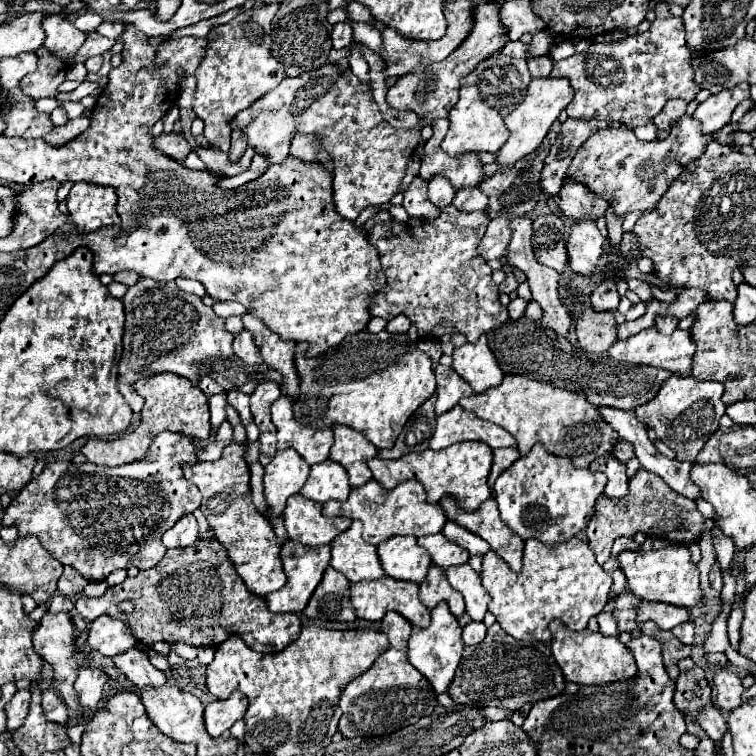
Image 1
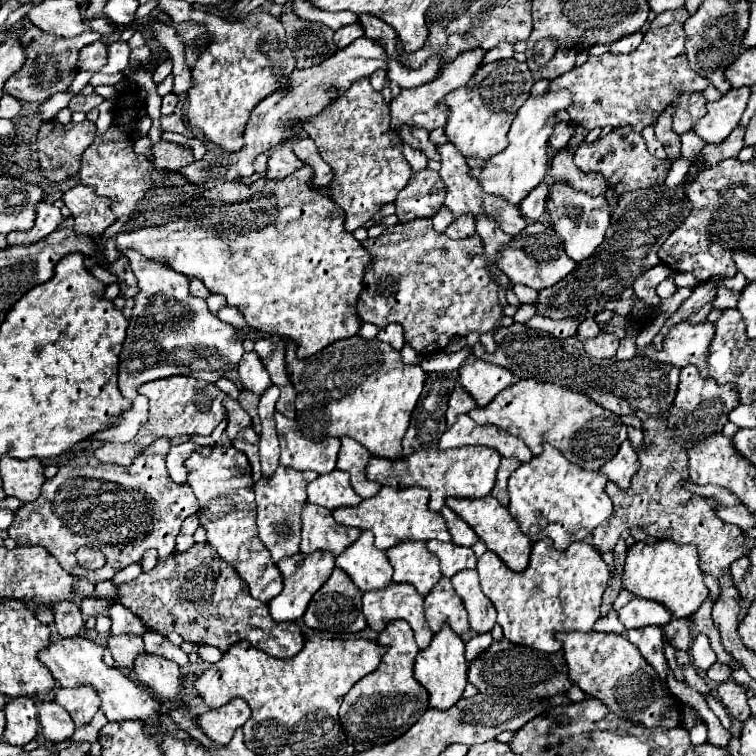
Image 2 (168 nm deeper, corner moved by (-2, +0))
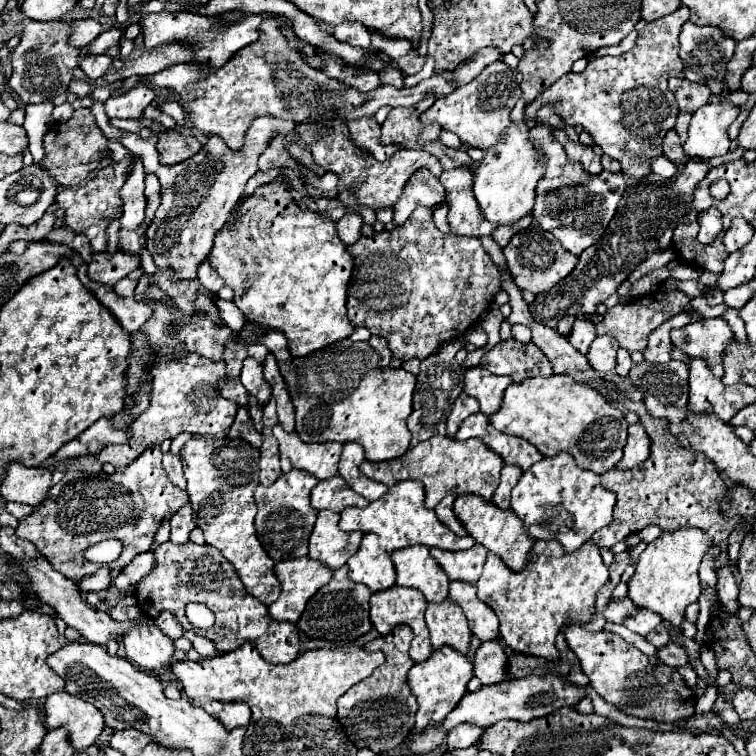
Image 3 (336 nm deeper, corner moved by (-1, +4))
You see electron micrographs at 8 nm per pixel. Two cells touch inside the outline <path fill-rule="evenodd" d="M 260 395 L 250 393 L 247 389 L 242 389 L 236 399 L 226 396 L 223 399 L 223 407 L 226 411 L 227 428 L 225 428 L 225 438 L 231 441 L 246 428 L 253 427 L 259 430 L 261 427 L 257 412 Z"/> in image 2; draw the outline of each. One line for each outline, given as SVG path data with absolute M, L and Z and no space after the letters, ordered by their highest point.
M242 389L236 398L240 406L249 414L252 420L252 427L259 430L261 427L260 419L257 412L260 395L250 393L247 389Z
M226 396L223 399L223 407L226 411L226 422L227 428L225 428L225 438L231 441L234 438L237 438L237 435L245 430L246 428L252 427L252 420L240 406L237 399L232 399L230 396Z

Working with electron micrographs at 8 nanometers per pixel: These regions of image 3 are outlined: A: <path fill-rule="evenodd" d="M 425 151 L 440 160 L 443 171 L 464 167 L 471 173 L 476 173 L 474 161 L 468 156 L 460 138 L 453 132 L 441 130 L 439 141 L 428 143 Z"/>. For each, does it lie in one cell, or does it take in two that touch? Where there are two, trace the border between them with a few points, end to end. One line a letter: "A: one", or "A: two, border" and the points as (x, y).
A: two, border (438, 141), (441, 141), (448, 147), (463, 148)

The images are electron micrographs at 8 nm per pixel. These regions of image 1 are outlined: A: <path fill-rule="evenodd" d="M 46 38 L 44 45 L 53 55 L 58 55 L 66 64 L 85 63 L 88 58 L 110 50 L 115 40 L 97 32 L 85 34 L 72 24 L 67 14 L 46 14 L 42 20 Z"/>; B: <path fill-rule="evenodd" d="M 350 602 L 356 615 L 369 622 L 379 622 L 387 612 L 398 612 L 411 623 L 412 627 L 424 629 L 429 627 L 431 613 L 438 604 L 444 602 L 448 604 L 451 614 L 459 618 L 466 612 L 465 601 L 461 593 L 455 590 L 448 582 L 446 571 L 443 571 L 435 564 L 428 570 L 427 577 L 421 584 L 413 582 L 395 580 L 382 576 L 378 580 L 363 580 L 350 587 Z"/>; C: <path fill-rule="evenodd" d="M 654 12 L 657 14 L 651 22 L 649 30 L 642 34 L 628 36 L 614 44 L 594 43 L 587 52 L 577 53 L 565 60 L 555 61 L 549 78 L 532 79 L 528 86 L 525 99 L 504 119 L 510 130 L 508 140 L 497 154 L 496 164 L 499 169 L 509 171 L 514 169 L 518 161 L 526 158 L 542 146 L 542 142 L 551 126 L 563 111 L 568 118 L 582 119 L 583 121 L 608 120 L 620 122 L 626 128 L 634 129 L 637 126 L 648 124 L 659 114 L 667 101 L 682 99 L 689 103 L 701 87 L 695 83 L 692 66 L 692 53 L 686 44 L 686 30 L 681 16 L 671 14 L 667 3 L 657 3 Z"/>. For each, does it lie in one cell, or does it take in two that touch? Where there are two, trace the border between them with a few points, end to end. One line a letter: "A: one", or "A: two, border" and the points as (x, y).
A: two, border (87, 34), (74, 53), (76, 61)
B: two, border (418, 585), (418, 598), (429, 611)
C: two, border (550, 77), (564, 77), (573, 90), (573, 96), (564, 110)

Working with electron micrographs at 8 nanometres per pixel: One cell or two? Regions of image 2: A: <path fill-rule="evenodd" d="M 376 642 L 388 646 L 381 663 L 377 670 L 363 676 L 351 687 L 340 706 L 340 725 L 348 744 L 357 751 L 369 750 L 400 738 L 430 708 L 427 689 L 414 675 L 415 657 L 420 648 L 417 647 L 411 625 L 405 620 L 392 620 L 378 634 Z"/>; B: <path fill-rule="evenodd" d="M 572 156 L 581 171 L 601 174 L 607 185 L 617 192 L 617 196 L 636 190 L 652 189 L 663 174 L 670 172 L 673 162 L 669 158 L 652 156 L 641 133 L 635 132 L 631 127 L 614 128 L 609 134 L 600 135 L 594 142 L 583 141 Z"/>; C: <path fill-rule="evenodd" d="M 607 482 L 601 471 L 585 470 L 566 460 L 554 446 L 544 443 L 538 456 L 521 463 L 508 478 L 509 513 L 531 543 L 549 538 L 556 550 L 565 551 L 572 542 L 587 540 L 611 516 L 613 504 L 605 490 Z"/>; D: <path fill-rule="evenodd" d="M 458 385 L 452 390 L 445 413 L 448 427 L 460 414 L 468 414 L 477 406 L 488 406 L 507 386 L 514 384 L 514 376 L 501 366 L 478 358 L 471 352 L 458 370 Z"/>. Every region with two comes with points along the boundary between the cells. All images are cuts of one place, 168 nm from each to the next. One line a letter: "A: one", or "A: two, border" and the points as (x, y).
A: one
B: one
C: one
D: two, border (458, 385), (471, 396), (477, 405)

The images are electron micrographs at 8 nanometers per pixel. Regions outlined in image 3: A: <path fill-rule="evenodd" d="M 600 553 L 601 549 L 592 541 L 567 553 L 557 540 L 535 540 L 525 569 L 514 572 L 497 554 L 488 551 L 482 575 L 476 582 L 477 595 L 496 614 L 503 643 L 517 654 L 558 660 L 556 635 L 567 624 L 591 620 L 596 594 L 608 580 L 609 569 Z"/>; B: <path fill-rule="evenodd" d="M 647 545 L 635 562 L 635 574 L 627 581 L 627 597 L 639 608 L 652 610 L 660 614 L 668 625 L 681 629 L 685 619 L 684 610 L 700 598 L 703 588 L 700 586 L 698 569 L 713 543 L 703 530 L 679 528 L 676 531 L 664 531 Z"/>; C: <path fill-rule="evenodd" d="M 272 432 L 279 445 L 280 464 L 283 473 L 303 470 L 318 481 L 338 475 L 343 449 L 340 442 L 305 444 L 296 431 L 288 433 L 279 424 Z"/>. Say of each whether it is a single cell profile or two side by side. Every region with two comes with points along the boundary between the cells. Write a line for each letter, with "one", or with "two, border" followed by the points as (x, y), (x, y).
A: one
B: one
C: one

